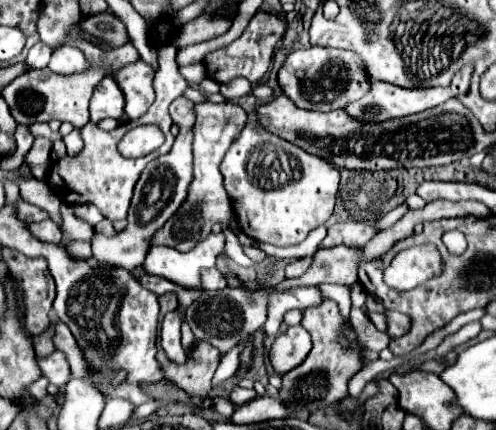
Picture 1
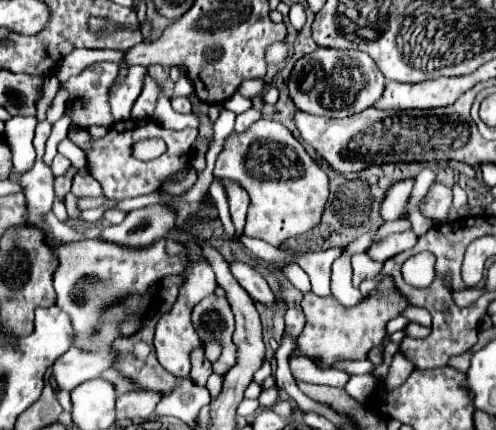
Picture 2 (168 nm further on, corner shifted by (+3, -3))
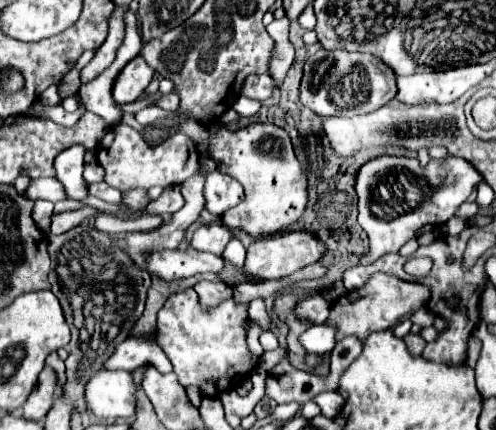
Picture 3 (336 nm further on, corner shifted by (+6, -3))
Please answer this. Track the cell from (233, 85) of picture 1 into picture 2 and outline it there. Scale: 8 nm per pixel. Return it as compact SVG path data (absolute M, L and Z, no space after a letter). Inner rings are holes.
M249 78L249 80L243 80L243 84L239 86L239 94L243 94L245 98L257 98L263 94L265 90L265 78Z

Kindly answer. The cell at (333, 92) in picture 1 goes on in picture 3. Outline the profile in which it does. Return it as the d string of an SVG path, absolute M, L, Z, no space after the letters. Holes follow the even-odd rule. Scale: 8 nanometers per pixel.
M320 48L304 64L304 76L300 82L300 102L324 118L368 114L394 98L394 80L394 72L390 72L386 64L382 64L370 54Z

